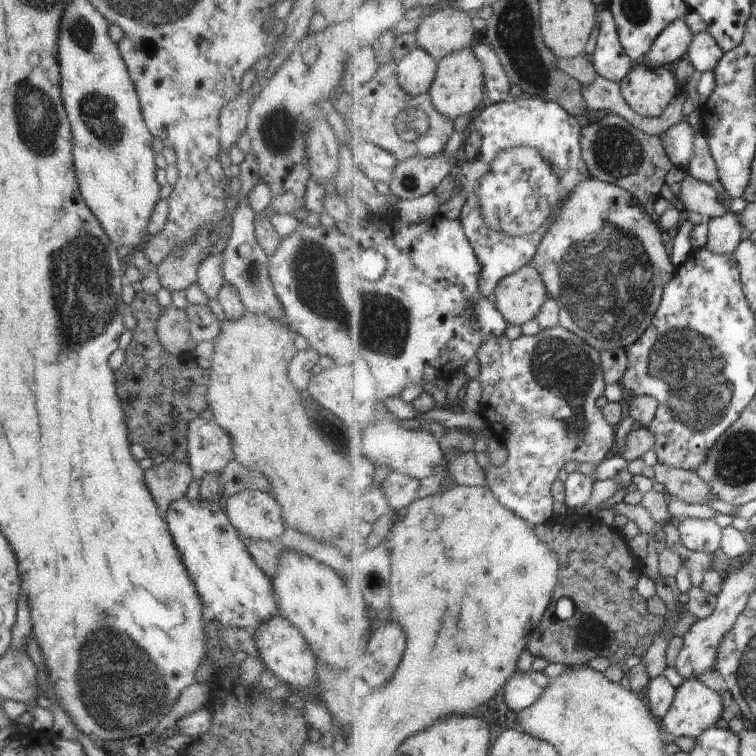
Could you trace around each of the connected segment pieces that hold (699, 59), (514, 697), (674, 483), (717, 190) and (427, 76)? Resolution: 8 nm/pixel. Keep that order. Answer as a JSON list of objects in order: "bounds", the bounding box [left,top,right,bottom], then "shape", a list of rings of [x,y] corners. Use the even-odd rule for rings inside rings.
[{"bounds":[689,29,724,74],"shape":[[[707,29],[694,38],[689,58],[696,69],[704,74],[707,71],[715,70],[724,56],[724,50]]]},{"bounds":[505,670,551,712],"shape":[[[534,670],[519,671],[505,687],[505,696],[512,710],[524,712],[542,698],[544,690],[550,686],[551,678]]]},{"bounds":[655,463,716,505],"shape":[[[663,463],[655,467],[656,482],[666,487],[666,492],[690,504],[706,505],[716,499],[712,486],[702,479],[696,471],[685,470]]]},{"bounds":[679,176,730,219],"shape":[[[692,176],[686,177],[686,179],[681,182],[681,186],[683,189],[681,190],[679,198],[684,201],[687,210],[702,214],[705,219],[726,216],[730,211],[728,203],[723,199],[723,192],[720,186],[702,182],[702,180],[698,180]]]},{"bounds":[398,46,439,98],"shape":[[[417,46],[398,64],[400,85],[416,98],[428,94],[438,78],[439,66],[430,52]]]}]

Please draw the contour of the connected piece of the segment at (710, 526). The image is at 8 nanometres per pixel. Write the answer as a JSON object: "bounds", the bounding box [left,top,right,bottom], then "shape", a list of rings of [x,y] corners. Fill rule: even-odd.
{"bounds":[676,518,723,554],"shape":[[[680,518],[676,521],[684,546],[692,551],[714,554],[722,549],[723,529],[714,519]]]}

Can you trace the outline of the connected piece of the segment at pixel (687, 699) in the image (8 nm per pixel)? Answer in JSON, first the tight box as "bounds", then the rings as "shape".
{"bounds":[662,679,724,739],"shape":[[[688,679],[677,690],[675,704],[662,723],[676,737],[698,739],[716,727],[724,712],[722,694],[698,679]]]}

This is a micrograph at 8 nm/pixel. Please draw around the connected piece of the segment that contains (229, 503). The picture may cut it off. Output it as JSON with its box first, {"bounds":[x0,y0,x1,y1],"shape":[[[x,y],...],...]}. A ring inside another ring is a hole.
{"bounds":[221,489,286,542],"shape":[[[246,489],[221,501],[238,534],[249,539],[278,542],[286,527],[283,510],[270,493]]]}

